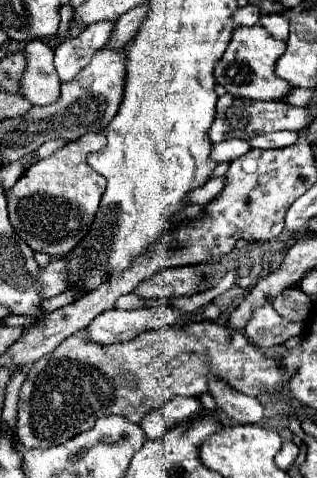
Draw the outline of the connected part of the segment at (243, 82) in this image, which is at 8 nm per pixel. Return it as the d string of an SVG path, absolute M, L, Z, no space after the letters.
M262 25L252 27L236 27L228 49L224 51L222 59L214 65L216 83L222 85L228 93L246 99L262 99L262 101L280 101L292 87L284 85L280 77L274 75L276 61L286 51L286 41L272 37Z

